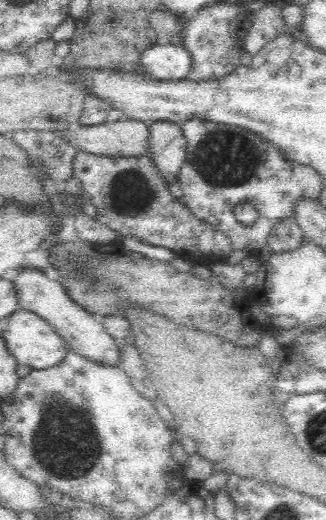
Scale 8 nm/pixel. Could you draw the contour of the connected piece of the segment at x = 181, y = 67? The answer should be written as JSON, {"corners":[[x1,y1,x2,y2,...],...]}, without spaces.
{"corners":[[156,43,141,53,141,67,145,76,160,81,186,80,191,71,191,56,181,45]]}

